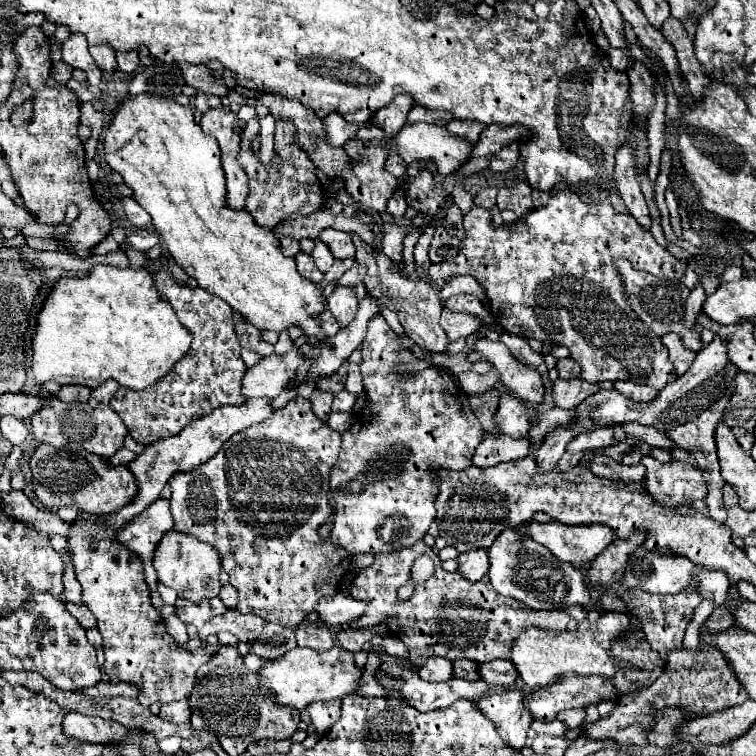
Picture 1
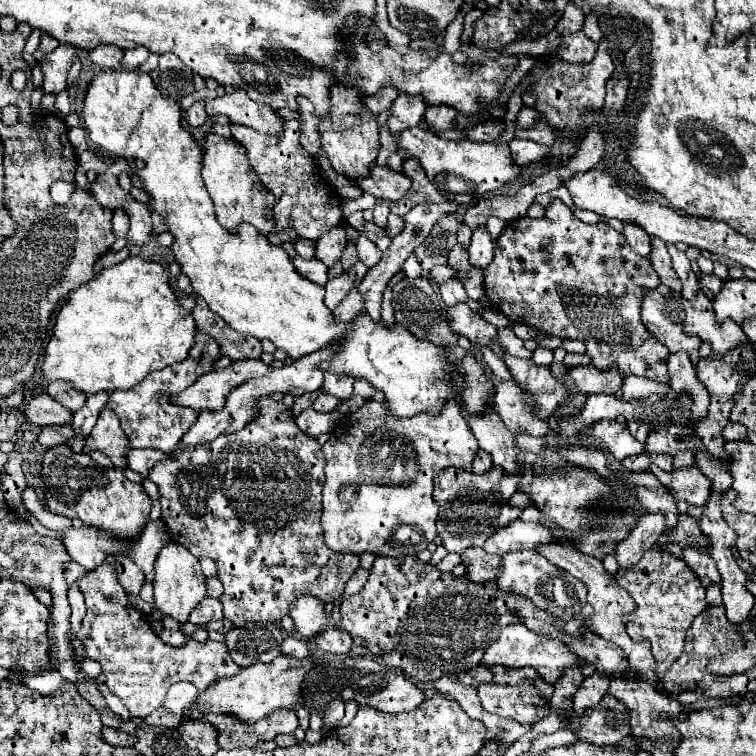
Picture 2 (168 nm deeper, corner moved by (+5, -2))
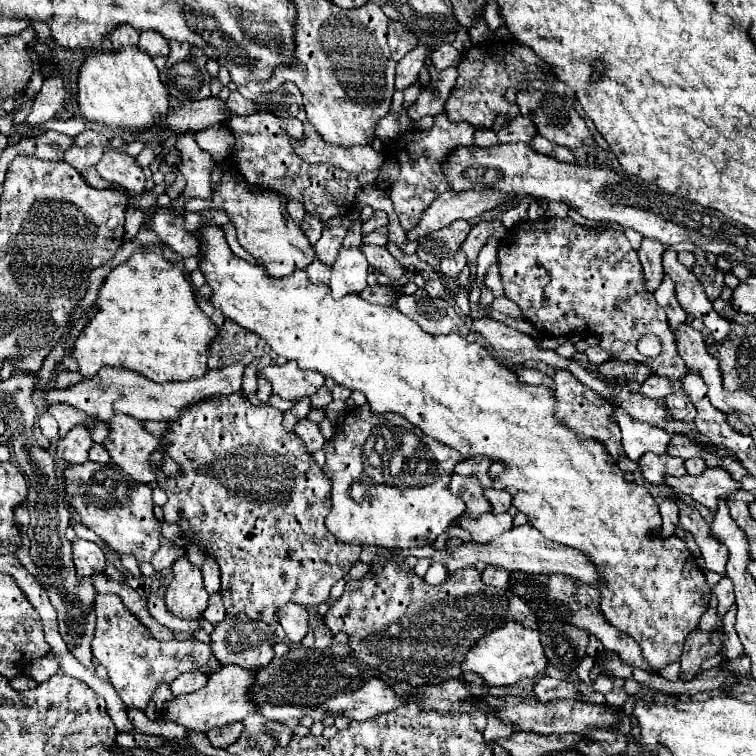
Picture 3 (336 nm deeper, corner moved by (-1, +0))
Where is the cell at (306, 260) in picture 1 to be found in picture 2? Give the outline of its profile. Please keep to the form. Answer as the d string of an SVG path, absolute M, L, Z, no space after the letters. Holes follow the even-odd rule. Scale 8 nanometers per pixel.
M294 257L292 263L294 263L296 271L302 277L306 277L306 279L318 283L318 285L326 285L326 281L328 281L328 275L326 275L328 273L328 267L322 261L318 261L318 259L308 259L306 261L302 257Z

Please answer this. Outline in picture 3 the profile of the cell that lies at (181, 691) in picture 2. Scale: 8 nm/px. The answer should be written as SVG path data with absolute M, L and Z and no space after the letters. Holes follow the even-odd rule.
M182 673L180 677L176 677L176 681L172 681L170 689L174 695L184 695L184 693L194 693L196 689L202 689L206 685L208 677L204 673Z

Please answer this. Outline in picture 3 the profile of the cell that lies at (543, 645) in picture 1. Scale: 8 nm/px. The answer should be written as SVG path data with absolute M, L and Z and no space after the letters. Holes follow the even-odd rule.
M510 621L482 635L474 643L474 647L470 647L470 651L464 655L460 669L462 673L476 673L478 677L482 677L486 685L504 687L504 685L514 685L524 677L534 677L536 673L544 673L546 665L548 665L548 659L544 655L536 629Z

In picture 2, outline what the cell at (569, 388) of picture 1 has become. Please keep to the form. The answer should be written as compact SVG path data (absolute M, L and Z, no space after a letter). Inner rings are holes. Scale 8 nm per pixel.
M574 367L568 369L566 377L576 385L578 393L618 393L622 385L622 375L618 371L594 371L594 367Z

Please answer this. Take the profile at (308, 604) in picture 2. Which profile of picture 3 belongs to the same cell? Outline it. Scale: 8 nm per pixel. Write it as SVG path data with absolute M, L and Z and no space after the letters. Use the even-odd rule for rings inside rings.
M284 605L276 611L276 619L282 625L286 639L300 643L308 633L308 611L302 605Z

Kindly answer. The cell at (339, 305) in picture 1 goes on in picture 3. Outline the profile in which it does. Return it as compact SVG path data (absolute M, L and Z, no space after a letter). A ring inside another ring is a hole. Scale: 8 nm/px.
M340 247L338 257L332 263L332 277L328 283L332 297L340 299L348 293L360 293L364 287L368 287L366 277L368 261L364 253L358 247Z

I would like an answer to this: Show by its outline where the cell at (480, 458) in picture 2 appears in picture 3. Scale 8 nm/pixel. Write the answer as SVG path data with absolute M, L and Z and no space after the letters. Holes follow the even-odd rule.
M479 455L471 459L458 463L454 468L454 473L466 477L475 475L480 481L488 480L489 468L492 462L484 455Z

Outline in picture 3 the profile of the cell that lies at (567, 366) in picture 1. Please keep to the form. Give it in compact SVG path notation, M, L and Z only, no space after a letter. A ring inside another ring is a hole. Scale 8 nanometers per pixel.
M596 345L596 347L588 347L588 349L584 351L584 355L588 357L588 361L590 361L592 365L602 365L604 361L610 361L610 359L612 359L610 353L606 353L604 349L600 349L600 345Z

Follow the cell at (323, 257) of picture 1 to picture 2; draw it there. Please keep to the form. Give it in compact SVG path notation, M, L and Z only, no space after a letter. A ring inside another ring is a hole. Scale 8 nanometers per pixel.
M298 239L296 243L296 251L302 259L314 259L316 257L316 241L312 239Z

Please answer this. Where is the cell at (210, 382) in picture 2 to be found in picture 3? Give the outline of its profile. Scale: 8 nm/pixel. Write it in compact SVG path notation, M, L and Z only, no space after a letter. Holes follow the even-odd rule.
M228 365L220 369L208 369L204 377L192 381L154 383L152 379L128 369L100 369L100 373L96 373L92 379L82 379L72 387L48 389L44 399L46 405L66 403L84 411L86 415L98 417L104 423L108 423L116 413L124 413L140 421L172 421L172 417L176 417L184 405L192 405L192 401L200 401L200 397L238 393L242 389L242 373L244 365Z

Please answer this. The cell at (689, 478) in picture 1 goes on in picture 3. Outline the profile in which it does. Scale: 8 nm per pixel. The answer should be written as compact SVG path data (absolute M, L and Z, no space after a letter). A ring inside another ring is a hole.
M722 467L706 469L696 477L666 477L666 485L676 493L690 495L696 503L708 507L710 511L716 511L720 499L728 499L734 491L740 489L740 483L732 479L732 475Z

